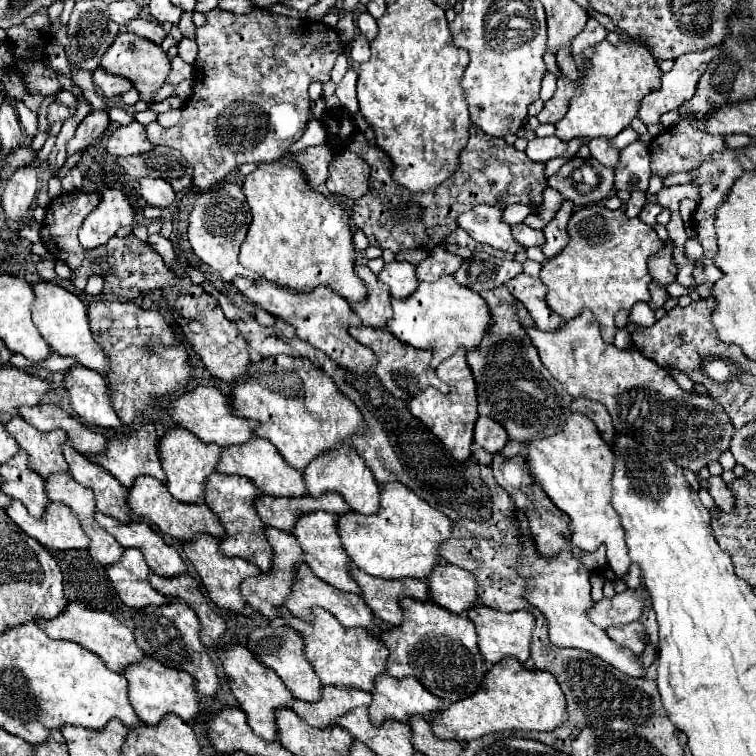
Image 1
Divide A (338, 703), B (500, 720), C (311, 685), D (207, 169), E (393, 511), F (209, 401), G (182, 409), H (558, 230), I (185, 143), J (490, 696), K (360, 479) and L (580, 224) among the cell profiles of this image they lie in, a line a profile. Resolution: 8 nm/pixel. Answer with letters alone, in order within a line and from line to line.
A
B J
C
D I
E
F G
H
K
L

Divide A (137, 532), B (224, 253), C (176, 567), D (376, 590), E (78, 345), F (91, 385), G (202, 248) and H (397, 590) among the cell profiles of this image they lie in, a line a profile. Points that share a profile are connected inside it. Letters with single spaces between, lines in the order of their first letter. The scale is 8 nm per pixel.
A C
B G
D H
E
F

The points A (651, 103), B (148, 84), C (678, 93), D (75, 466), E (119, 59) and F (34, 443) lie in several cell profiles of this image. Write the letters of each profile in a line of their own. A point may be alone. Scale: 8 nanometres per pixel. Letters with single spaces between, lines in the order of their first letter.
A C
B E
D
F

